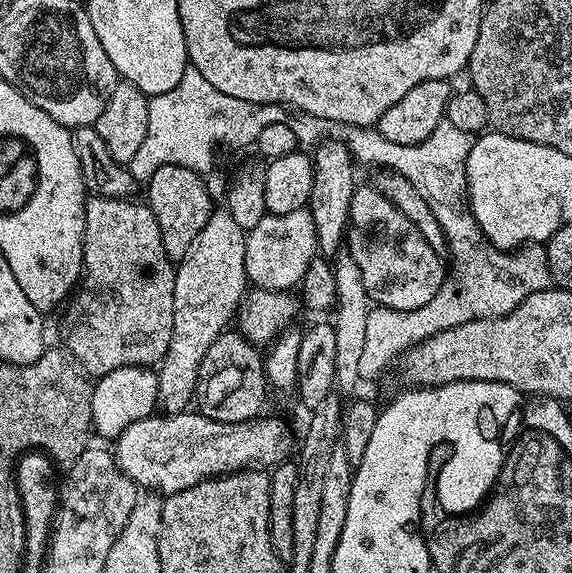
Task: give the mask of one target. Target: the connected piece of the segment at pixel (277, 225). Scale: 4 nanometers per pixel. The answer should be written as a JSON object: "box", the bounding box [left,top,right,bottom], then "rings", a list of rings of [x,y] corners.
{"box":[245,208,319,291],"rings":[[[310,208],[298,209],[297,211],[289,211],[289,215],[281,215],[280,217],[276,213],[267,213],[263,215],[263,218],[256,223],[252,229],[246,230],[247,242],[245,243],[245,271],[247,272],[247,280],[256,289],[270,289],[276,291],[291,291],[298,286],[299,281],[305,275],[305,271],[309,267],[309,263],[317,255],[319,244],[317,243],[317,231],[313,227],[313,215]]]}

